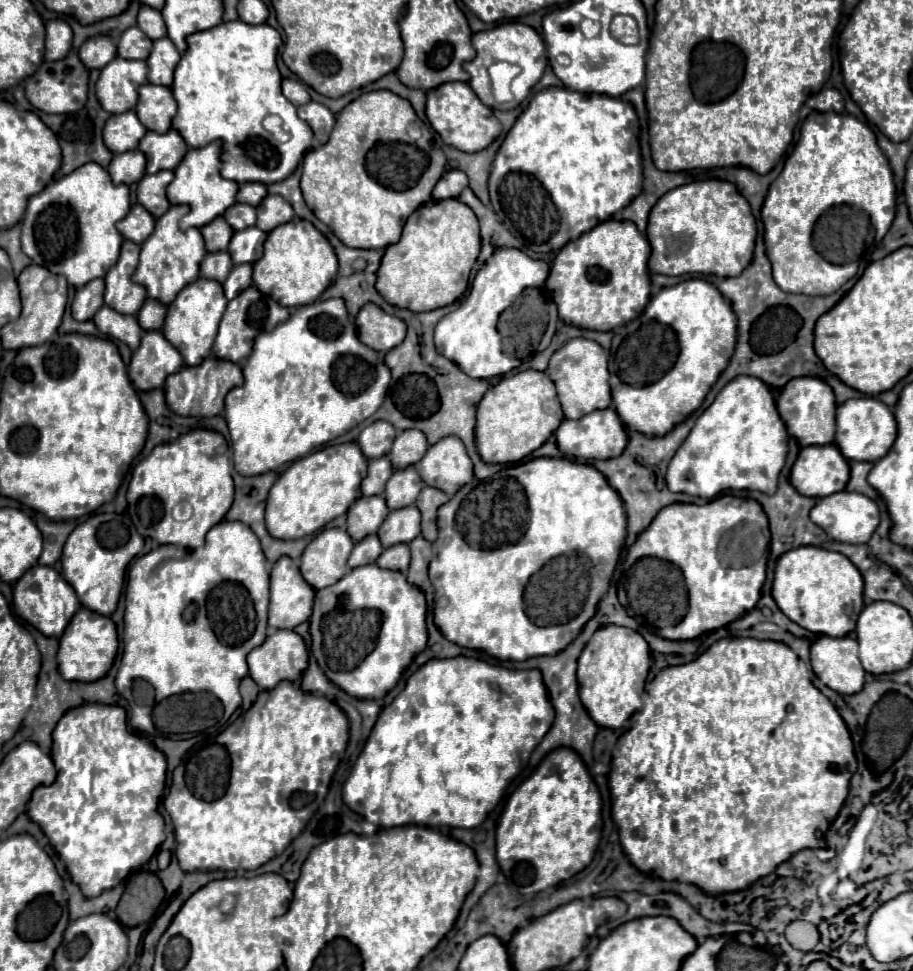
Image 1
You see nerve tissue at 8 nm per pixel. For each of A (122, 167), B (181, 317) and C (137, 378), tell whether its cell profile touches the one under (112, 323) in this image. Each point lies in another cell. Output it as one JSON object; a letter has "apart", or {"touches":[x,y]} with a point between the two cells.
{"A":"apart","B":"apart","C":{"touches":[140,341]}}

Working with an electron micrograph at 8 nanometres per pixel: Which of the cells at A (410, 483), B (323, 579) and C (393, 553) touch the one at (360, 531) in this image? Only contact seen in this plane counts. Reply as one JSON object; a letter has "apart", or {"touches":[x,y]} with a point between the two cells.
{"A":{"touches":[385,502]},"B":{"touches":[349,534]},"C":"apart"}

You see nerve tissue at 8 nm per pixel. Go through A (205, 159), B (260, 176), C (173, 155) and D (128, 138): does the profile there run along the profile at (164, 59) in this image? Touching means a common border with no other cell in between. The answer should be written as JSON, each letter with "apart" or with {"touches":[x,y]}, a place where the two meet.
{"A":"apart","B":{"touches":[175,70]},"C":"apart","D":"apart"}

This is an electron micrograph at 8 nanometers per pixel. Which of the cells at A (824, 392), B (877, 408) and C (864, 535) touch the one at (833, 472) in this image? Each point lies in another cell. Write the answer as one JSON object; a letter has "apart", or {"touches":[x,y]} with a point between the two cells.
{"A":{"touches":[817,444]},"B":{"touches":[839,451]},"C":{"touches":[831,494]}}

